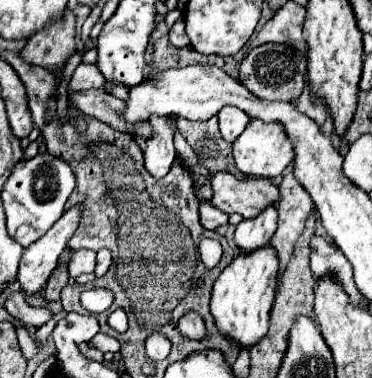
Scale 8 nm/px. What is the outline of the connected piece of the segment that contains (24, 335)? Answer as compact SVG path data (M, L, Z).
M17 326L16 333L21 351L23 352L25 358L27 360L33 358L38 352L38 343L30 338L27 329L23 326Z

